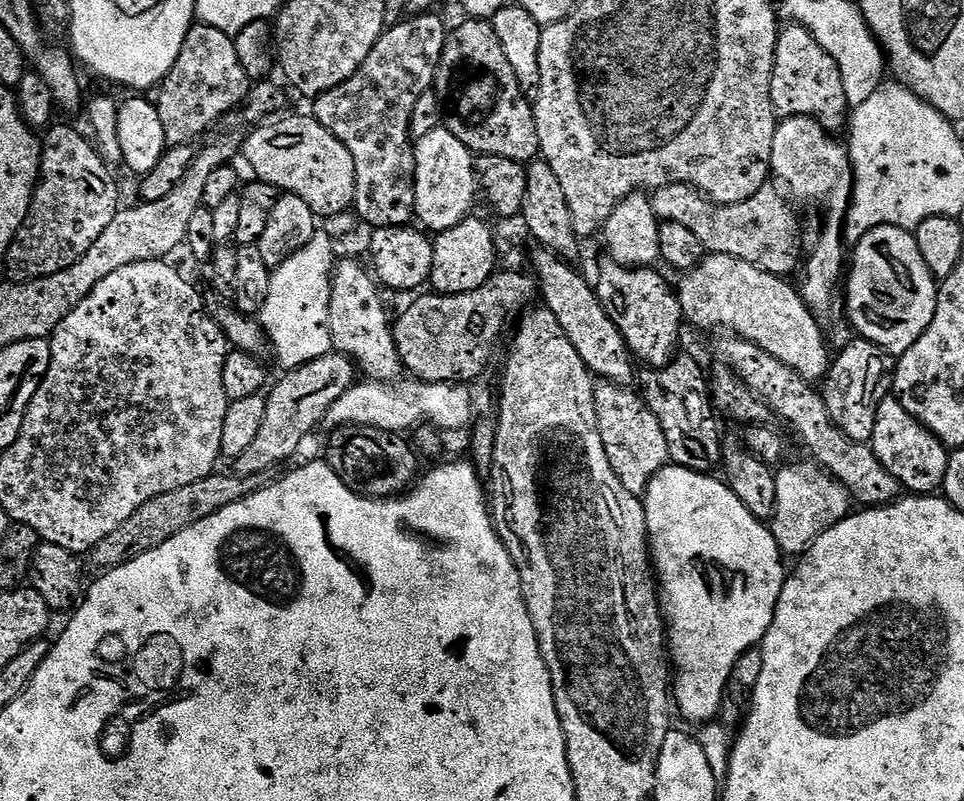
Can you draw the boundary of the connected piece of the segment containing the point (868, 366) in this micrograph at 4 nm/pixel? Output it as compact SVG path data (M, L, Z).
M856 338L856 341L848 345L839 358L835 357L829 365L828 375L822 386L827 413L839 431L852 441L869 443L872 439L881 407L880 390L886 370L882 358L884 359L883 351L876 344L871 344L863 338Z

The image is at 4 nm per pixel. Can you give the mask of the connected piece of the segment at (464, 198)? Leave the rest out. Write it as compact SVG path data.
M437 126L430 134L415 141L416 170L414 175L415 219L425 224L429 233L439 234L458 226L469 215L472 203L478 200L474 154L450 130Z

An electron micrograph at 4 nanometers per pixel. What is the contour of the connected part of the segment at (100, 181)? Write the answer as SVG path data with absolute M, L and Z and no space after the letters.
M53 123L43 133L40 150L40 175L36 181L36 191L32 193L32 205L28 208L22 226L16 231L12 245L8 248L6 267L13 281L37 280L58 270L66 270L98 242L102 230L110 226L116 217L116 184L112 181L109 165L96 150L96 145L87 135L83 136L76 128L68 124Z

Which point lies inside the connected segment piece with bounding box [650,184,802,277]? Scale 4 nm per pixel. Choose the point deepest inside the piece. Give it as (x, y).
(762, 230)

